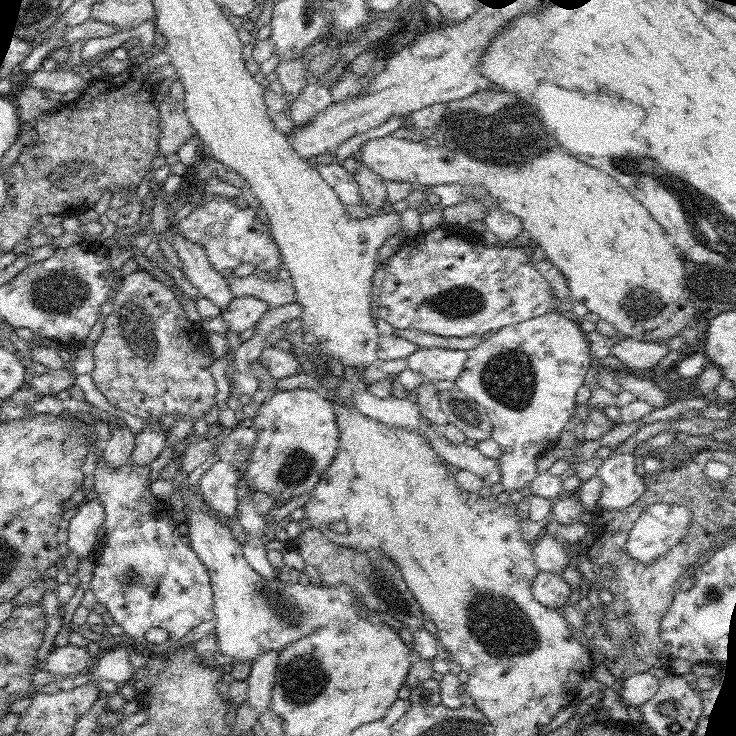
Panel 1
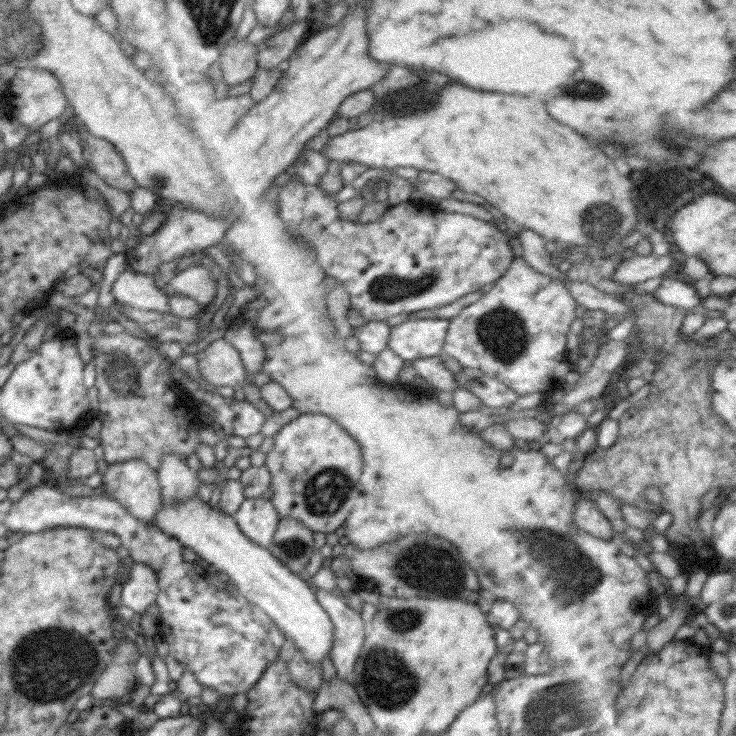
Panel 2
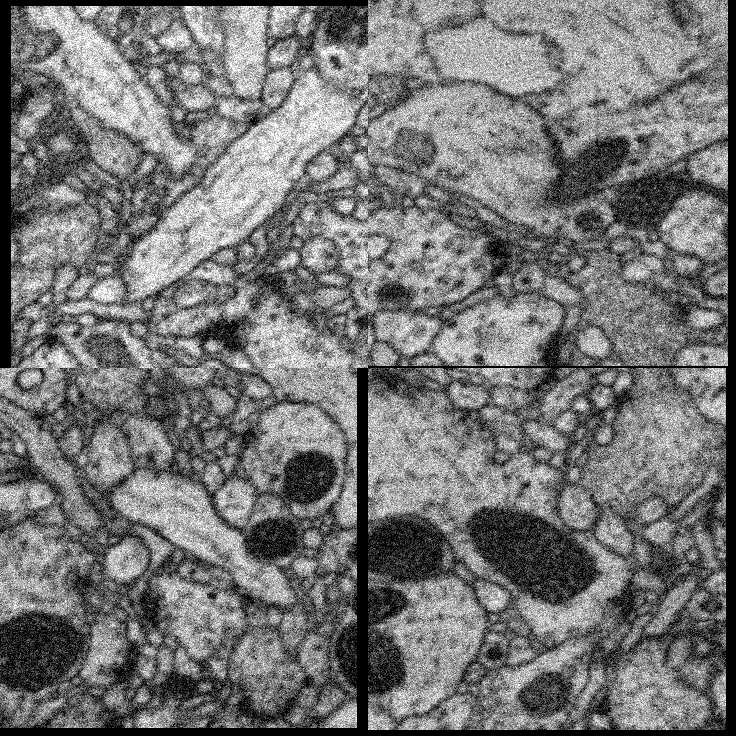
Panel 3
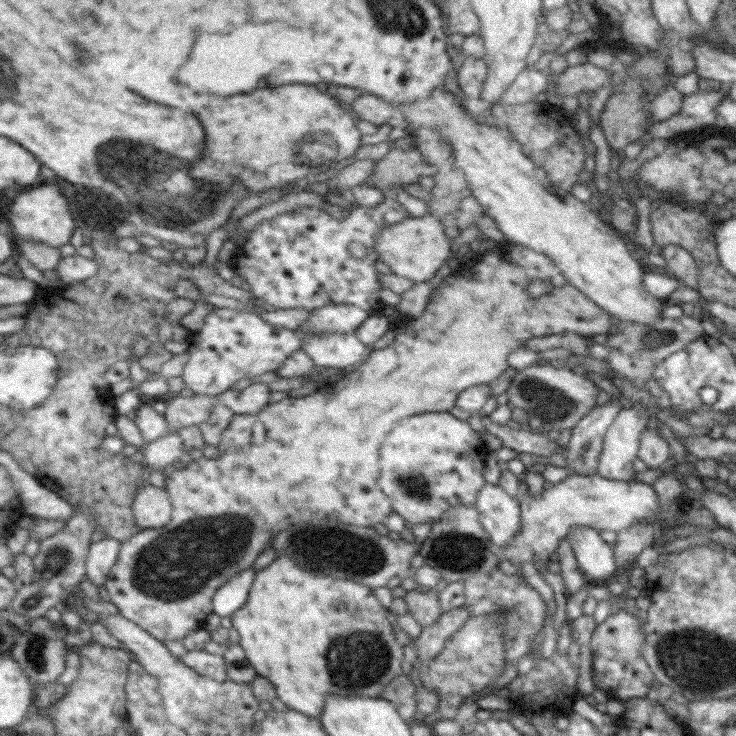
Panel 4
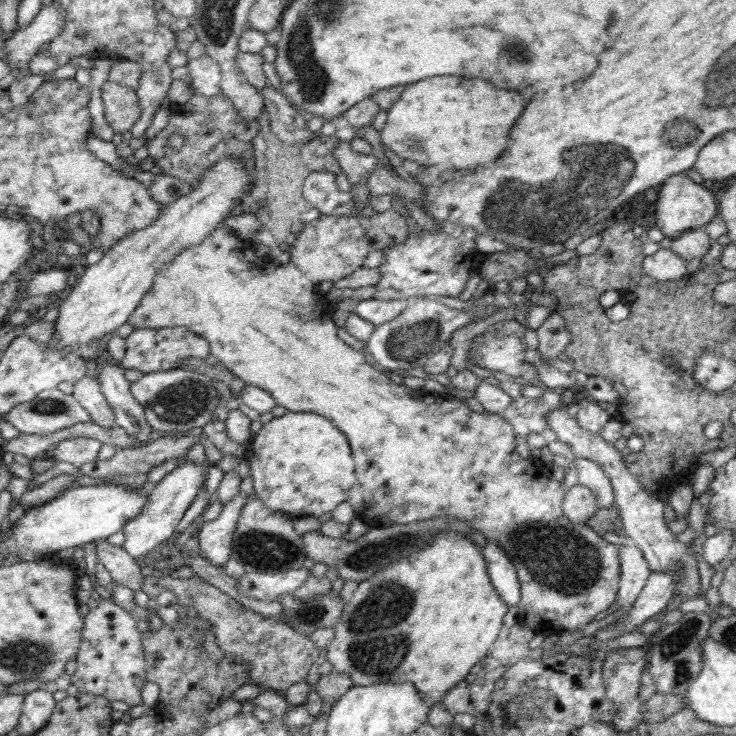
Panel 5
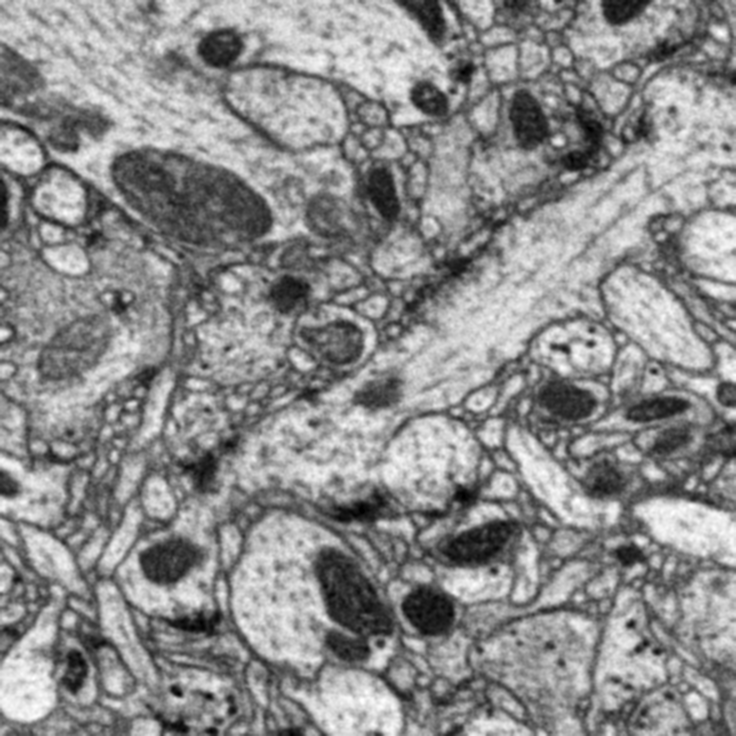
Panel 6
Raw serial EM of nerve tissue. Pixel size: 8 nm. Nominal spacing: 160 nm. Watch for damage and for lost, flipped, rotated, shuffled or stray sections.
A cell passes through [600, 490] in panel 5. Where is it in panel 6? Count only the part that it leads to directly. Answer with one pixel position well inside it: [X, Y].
[127, 532]

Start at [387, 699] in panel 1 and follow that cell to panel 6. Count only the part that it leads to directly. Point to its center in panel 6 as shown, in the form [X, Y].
[300, 597]

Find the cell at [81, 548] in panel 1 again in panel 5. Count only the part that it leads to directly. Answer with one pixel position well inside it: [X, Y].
[158, 520]

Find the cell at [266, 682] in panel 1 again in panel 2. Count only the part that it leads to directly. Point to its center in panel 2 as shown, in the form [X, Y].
[350, 628]

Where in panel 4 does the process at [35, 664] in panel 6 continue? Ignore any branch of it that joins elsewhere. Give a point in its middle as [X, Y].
[0, 694]

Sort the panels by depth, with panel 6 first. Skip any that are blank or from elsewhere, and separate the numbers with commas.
6, 5, 4, 3, 2, 1

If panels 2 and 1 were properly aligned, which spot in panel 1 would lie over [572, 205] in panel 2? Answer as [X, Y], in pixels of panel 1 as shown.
[611, 272]

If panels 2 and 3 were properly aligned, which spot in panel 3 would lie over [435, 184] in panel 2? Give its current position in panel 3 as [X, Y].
[431, 187]

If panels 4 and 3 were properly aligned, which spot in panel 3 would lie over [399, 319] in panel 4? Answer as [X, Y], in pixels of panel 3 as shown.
[347, 324]

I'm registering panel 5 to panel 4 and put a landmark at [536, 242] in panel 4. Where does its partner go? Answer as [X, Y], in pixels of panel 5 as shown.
[199, 242]

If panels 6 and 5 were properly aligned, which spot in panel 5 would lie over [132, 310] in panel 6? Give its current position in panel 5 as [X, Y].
[603, 310]

